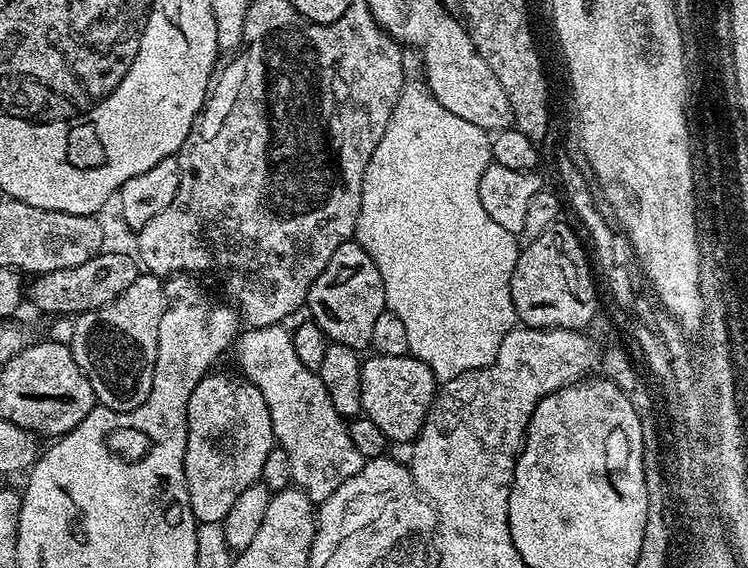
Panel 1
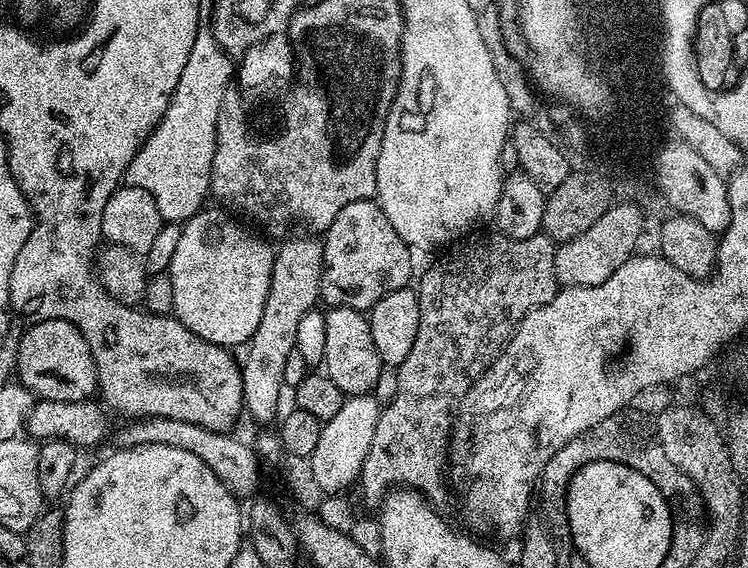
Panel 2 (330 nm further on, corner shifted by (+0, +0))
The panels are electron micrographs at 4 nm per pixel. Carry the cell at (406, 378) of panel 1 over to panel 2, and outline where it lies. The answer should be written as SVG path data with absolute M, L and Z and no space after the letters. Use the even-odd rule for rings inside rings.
M329 307L324 312L326 318L326 354L323 371L342 390L345 397L367 396L380 380L382 365L378 350L374 350L374 338L370 338L370 326L365 313L353 308Z

